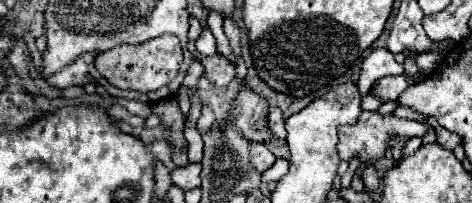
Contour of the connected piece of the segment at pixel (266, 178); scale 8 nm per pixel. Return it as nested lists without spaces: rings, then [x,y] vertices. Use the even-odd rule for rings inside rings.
[[[277,159],[270,169],[262,173],[261,181],[266,184],[270,181],[279,181],[288,169],[289,163],[286,159]]]

